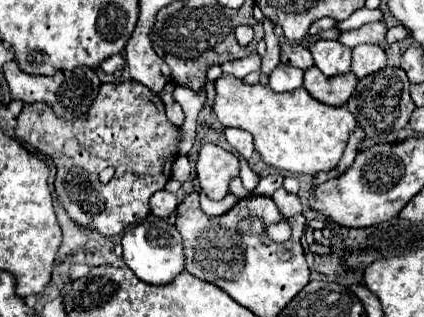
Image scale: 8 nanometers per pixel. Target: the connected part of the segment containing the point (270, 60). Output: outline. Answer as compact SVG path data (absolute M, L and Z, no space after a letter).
M264 18L263 27L265 31L265 42L267 42L267 52L263 56L263 64L261 64L261 72L271 74L277 64L279 64L279 40L273 34L274 25L268 18Z

